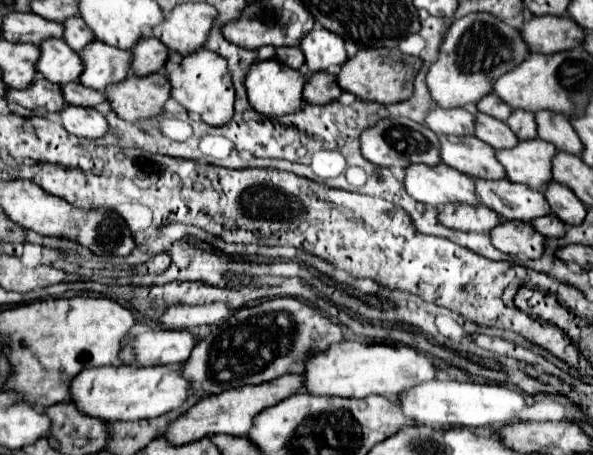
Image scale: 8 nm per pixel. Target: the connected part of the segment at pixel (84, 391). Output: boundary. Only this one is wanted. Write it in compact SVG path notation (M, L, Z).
M172 366L86 368L70 382L70 400L78 404L78 410L86 412L86 416L98 416L106 422L156 418L168 410L178 408L186 398L188 382L182 378L180 368Z

